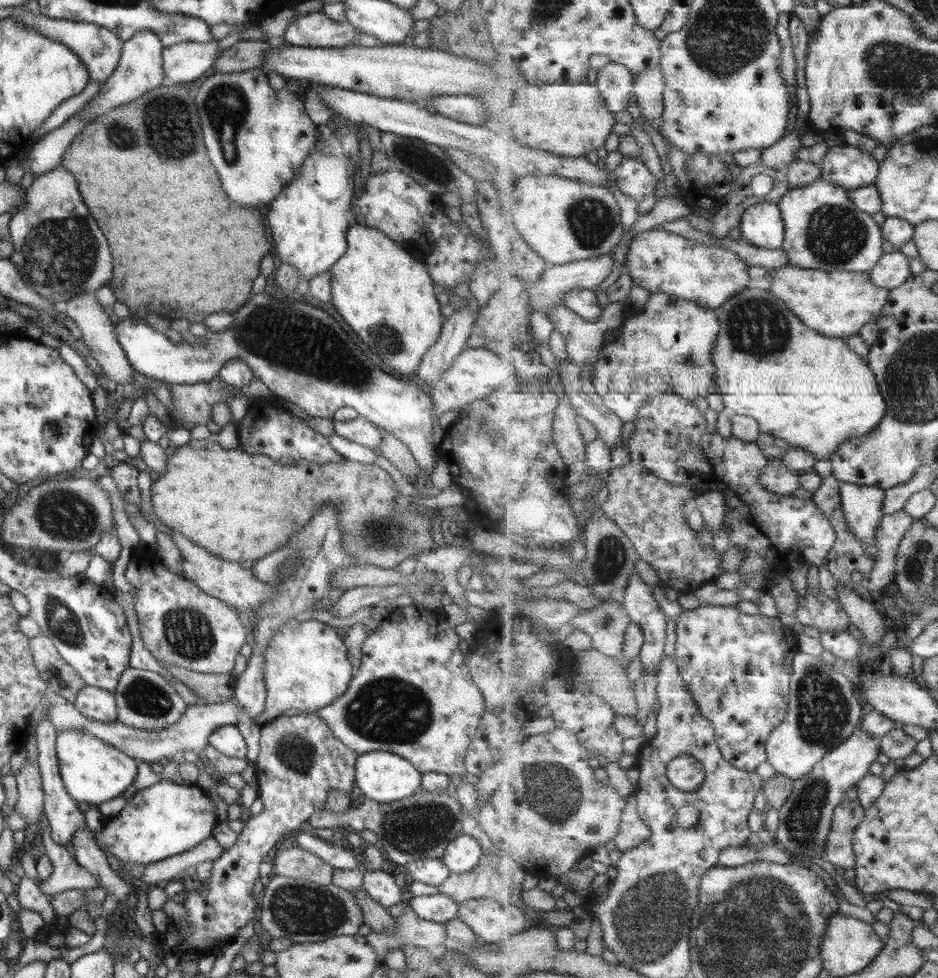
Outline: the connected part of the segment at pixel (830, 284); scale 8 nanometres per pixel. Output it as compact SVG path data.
M791 264L785 268L770 269L770 273L769 289L807 326L830 337L848 340L866 324L878 322L884 305L888 304L890 290L875 284L869 273L817 270Z

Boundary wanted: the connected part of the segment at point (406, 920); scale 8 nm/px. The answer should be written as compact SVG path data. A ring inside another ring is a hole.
M409 898L402 899L405 904L405 912L399 915L392 932L382 932L376 936L372 931L364 937L373 947L377 956L383 956L389 948L400 949L403 945L414 944L427 949L427 952L437 959L444 951L446 941L446 928L444 923L433 922L433 920L421 920L408 905Z

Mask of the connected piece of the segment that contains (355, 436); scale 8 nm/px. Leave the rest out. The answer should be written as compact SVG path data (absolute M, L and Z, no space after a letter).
M356 418L347 422L334 422L334 433L341 438L377 450L382 439L382 430L367 419Z

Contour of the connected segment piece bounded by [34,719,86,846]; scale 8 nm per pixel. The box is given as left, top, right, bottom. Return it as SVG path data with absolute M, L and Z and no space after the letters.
M39 719L34 726L34 732L36 733L36 750L38 751L35 762L38 764L43 793L43 820L50 829L52 841L59 846L65 846L75 831L86 828L85 818L83 817L83 813L77 809L77 802L65 792L58 773L58 762L54 749L54 740L57 734L56 726L53 726L53 723L49 719Z

